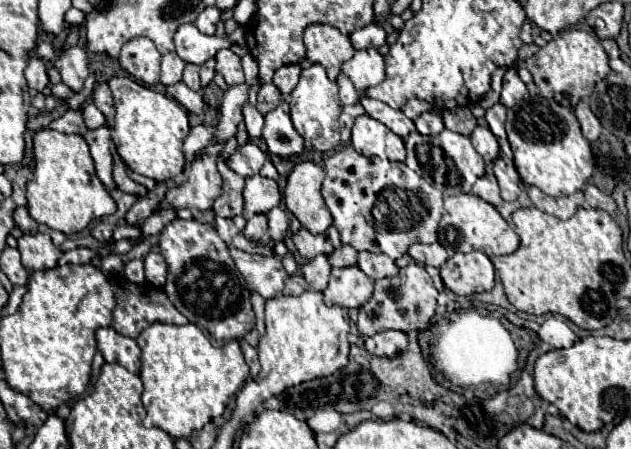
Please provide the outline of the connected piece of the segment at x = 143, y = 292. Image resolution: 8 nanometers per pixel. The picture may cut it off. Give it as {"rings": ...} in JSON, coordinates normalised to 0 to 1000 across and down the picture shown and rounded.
{"rings":[[[177,617],[177,639],[184,653],[184,688],[177,697],[177,728],[197,746],[197,751],[219,751],[235,724],[254,715],[254,719],[273,719],[273,724],[295,724],[298,710],[266,670],[263,653],[257,644],[247,644],[244,635],[209,635],[197,617]]]}

